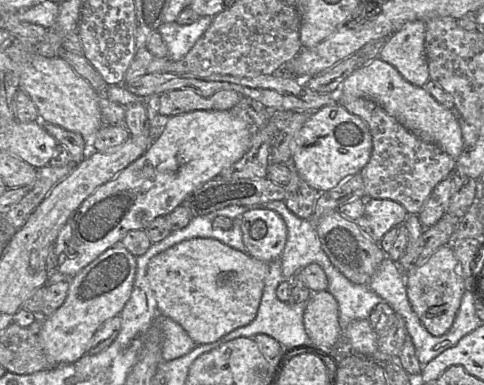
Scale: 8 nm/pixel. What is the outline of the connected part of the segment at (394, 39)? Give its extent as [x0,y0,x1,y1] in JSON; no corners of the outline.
[379,22,430,87]

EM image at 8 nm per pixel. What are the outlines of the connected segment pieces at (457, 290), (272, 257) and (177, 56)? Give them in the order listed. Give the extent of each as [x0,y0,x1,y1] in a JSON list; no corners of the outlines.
[[406,244,465,336],[241,207,287,263],[157,16,212,61]]

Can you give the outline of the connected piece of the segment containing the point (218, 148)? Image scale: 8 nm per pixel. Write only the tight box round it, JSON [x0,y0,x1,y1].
[55,110,253,278]

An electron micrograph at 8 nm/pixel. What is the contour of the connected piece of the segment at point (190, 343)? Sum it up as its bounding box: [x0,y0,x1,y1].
[155,315,197,361]

